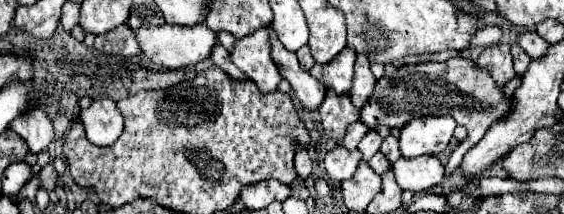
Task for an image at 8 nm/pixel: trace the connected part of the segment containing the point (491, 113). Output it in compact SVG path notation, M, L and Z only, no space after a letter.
M463 56L449 58L447 62L441 64L431 64L431 62L417 64L417 66L409 64L399 68L393 76L389 78L383 76L377 80L371 102L367 102L367 106L363 106L361 110L361 120L369 128L375 128L377 124L401 128L405 122L419 116L429 116L429 114L453 116L457 124L463 124L467 128L467 138L461 142L461 146L453 150L449 162L445 164L447 174L451 174L453 170L459 168L465 152L485 136L489 126L511 114L513 96L507 96L503 90L505 86L495 84L487 68L483 70L473 60Z

